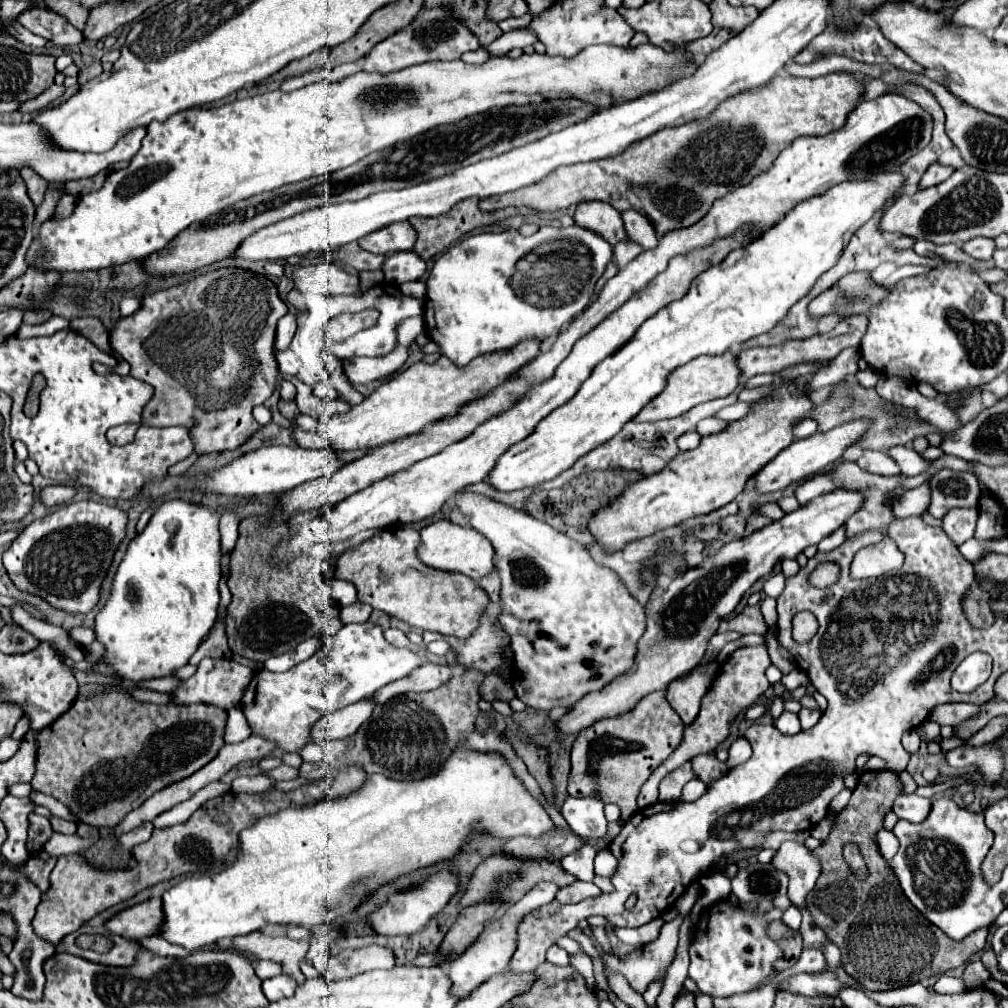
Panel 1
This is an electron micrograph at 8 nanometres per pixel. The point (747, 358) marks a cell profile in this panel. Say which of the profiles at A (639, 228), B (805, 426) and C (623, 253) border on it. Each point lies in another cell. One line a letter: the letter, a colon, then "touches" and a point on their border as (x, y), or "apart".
A: apart
B: apart
C: apart

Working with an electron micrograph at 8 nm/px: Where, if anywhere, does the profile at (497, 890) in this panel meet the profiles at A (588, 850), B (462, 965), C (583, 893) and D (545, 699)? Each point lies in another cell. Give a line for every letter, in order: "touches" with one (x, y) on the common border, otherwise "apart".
A: touches (567, 871)
B: touches (533, 887)
C: touches (568, 884)
D: apart

